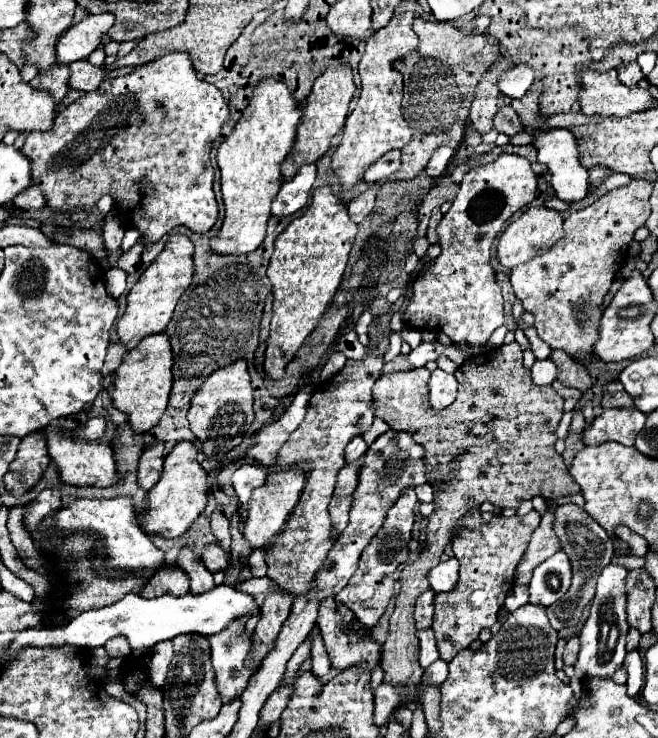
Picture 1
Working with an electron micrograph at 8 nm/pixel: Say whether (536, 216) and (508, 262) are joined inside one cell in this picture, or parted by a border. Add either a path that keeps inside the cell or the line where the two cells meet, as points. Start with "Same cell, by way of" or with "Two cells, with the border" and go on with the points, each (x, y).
Same cell, by way of (526, 232), (520, 256)

